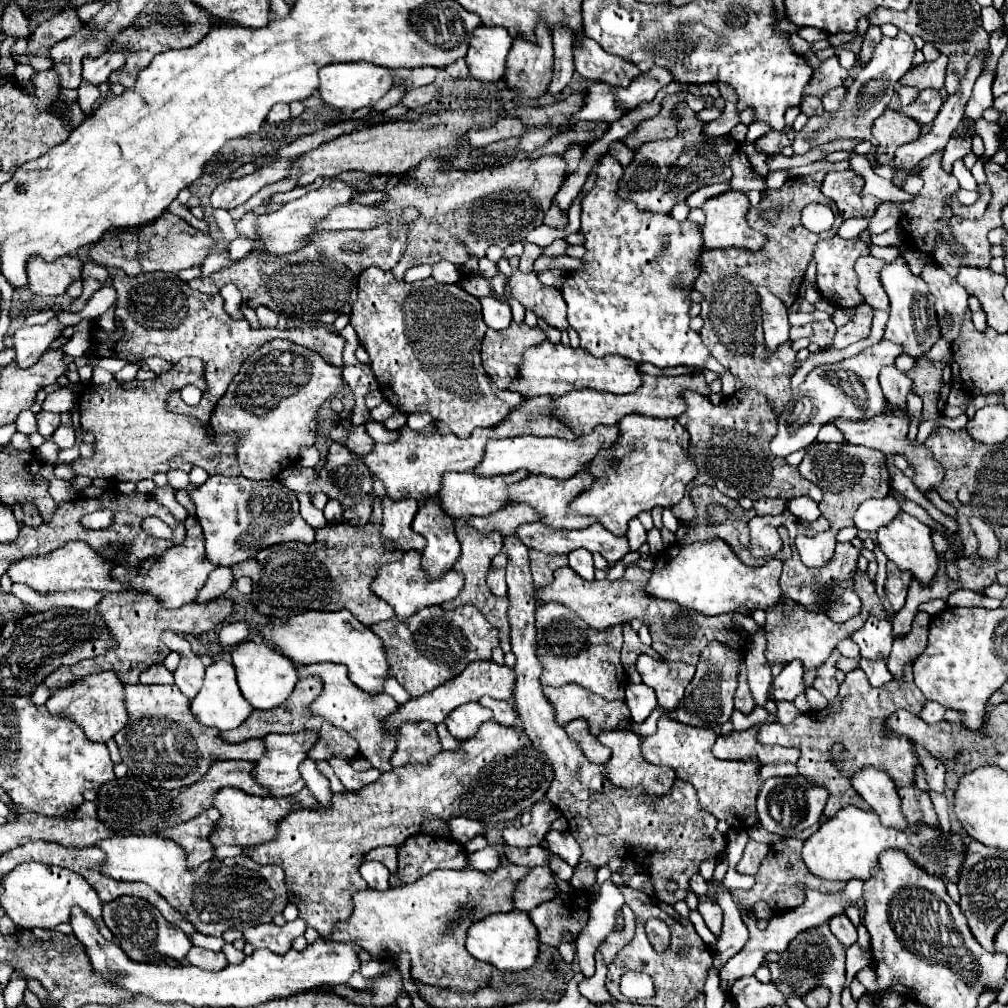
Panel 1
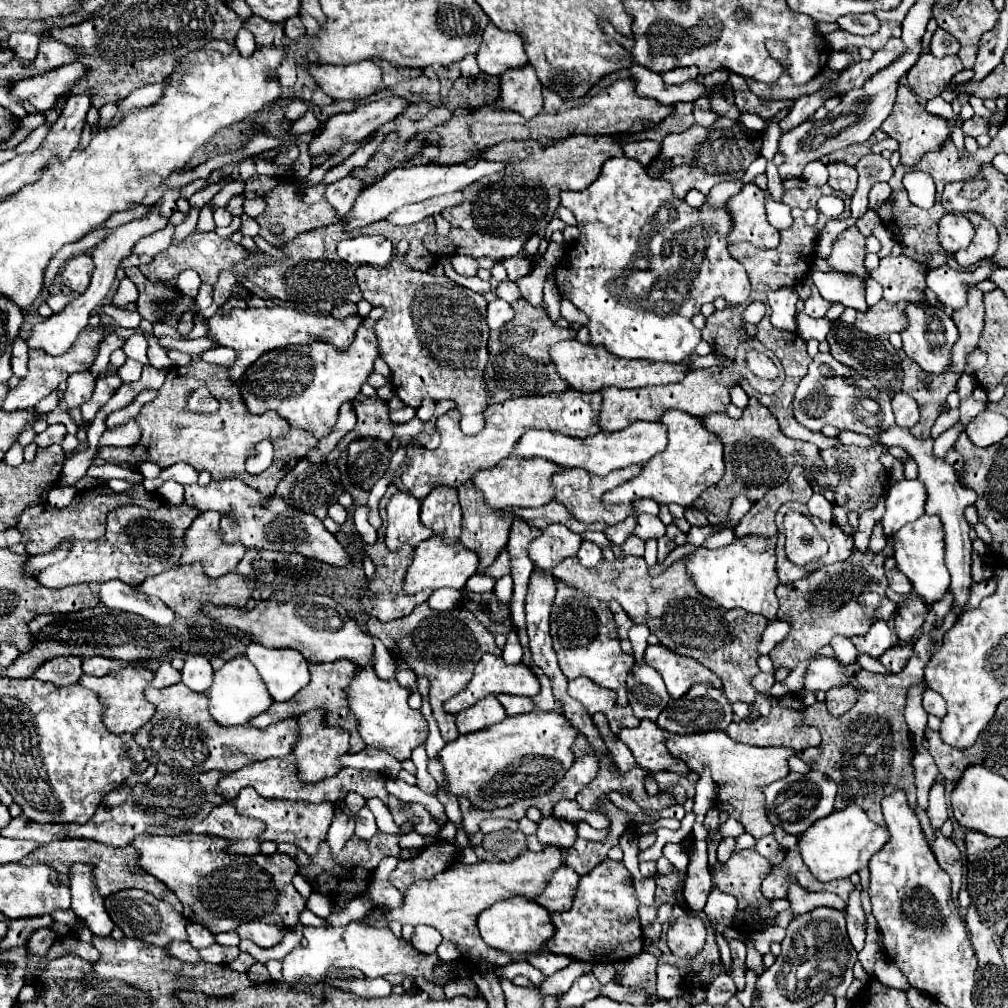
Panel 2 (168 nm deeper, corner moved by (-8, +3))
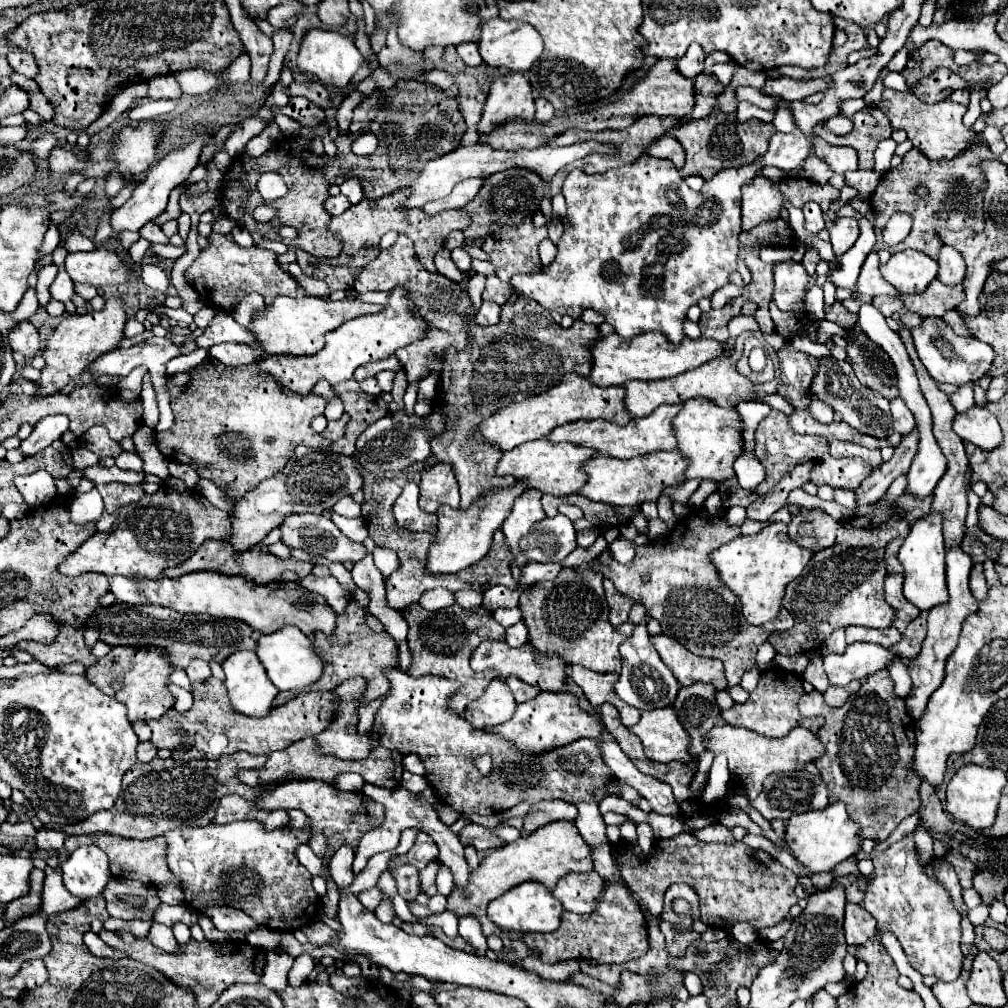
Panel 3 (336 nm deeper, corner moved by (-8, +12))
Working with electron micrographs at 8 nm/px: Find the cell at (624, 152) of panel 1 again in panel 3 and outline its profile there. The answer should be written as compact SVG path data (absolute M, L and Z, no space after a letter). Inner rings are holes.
M663 136L657 142L653 142L647 148L647 154L659 156L659 158L669 158L677 168L683 168L683 164L685 164L683 146L675 138L671 138L671 136Z

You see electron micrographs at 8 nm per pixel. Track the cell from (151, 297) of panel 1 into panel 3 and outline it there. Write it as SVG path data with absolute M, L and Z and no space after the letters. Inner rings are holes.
M277 296L273 306L267 306L263 314L259 314L251 322L251 332L257 336L259 346L265 350L265 354L293 354L293 356L311 356L317 354L325 346L325 334L339 328L345 320L363 316L367 312L377 314L383 310L379 304L365 304L359 300L323 300L323 298L311 298L311 296L299 296L299 298L287 298Z

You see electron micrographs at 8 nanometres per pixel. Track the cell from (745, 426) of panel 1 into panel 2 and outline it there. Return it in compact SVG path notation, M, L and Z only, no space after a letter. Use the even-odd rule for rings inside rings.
M755 397L749 399L749 405L743 409L743 415L739 419L731 419L727 413L711 413L711 415L705 415L701 421L703 421L705 429L709 429L711 433L715 433L721 439L723 451L725 451L723 453L723 457L725 457L723 479L717 485L707 487L707 491L697 499L697 507L705 513L709 523L723 523L725 515L729 513L731 499L739 493L745 493L751 501L759 501L773 485L785 483L787 475L791 473L791 469L797 463L805 467L807 478L814 491L823 493L825 498L833 503L833 491L819 487L811 475L811 465L821 463L817 445L785 437L777 425L777 419Z

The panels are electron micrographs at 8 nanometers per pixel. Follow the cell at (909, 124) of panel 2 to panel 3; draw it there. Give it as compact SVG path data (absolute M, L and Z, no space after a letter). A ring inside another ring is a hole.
M887 88L877 106L887 114L891 128L905 130L913 146L931 160L951 160L973 148L975 144L987 144L981 134L963 124L963 114L967 112L967 106L955 104L951 100L943 100L929 106L909 92L897 92Z

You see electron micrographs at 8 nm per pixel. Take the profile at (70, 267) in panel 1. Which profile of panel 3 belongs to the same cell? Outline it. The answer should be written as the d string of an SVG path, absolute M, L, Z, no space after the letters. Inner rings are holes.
M99 248L91 252L67 254L65 270L73 282L87 282L93 286L117 286L129 280L129 268L115 250Z

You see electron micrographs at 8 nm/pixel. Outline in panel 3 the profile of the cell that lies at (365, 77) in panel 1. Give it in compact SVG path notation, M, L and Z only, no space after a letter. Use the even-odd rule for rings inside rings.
M321 28L307 30L297 54L297 66L301 72L317 76L323 84L333 84L339 88L351 82L353 74L361 68L361 64L363 64L363 56L353 44L353 38L343 36L339 32L331 32L331 30L321 30Z

